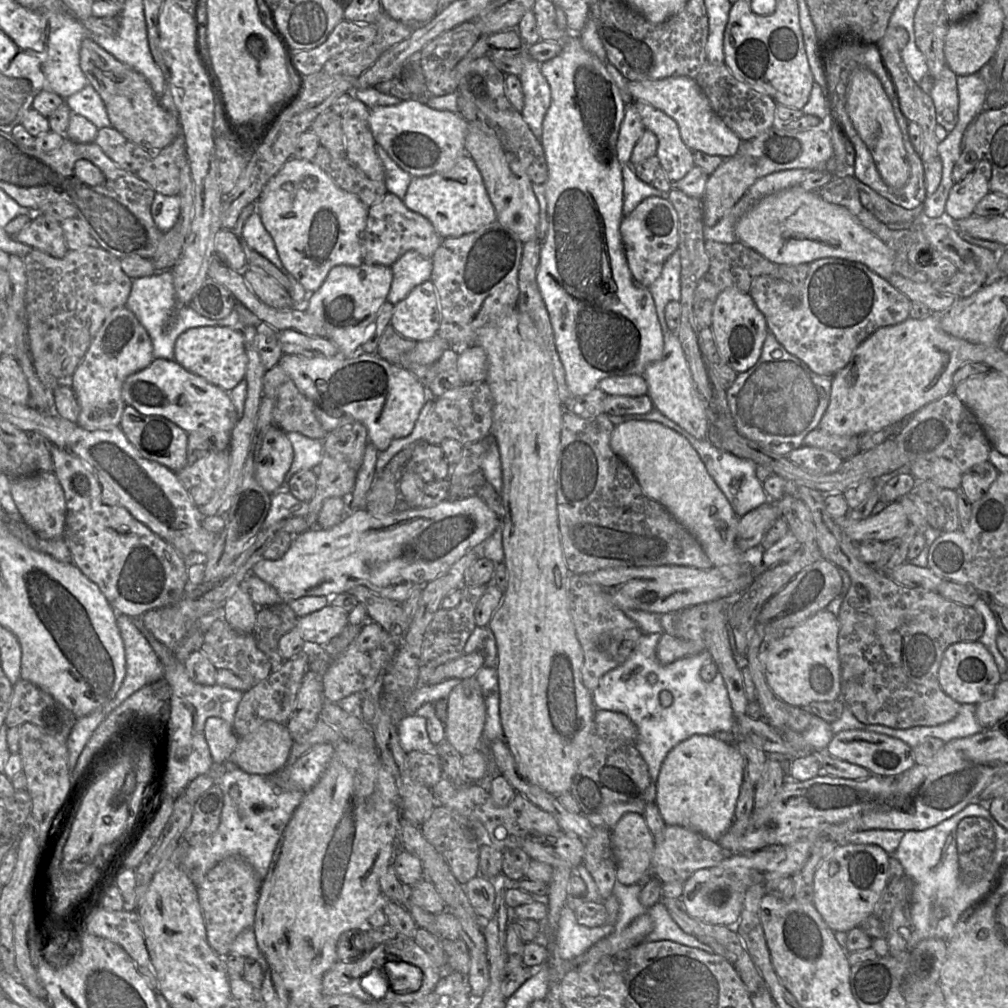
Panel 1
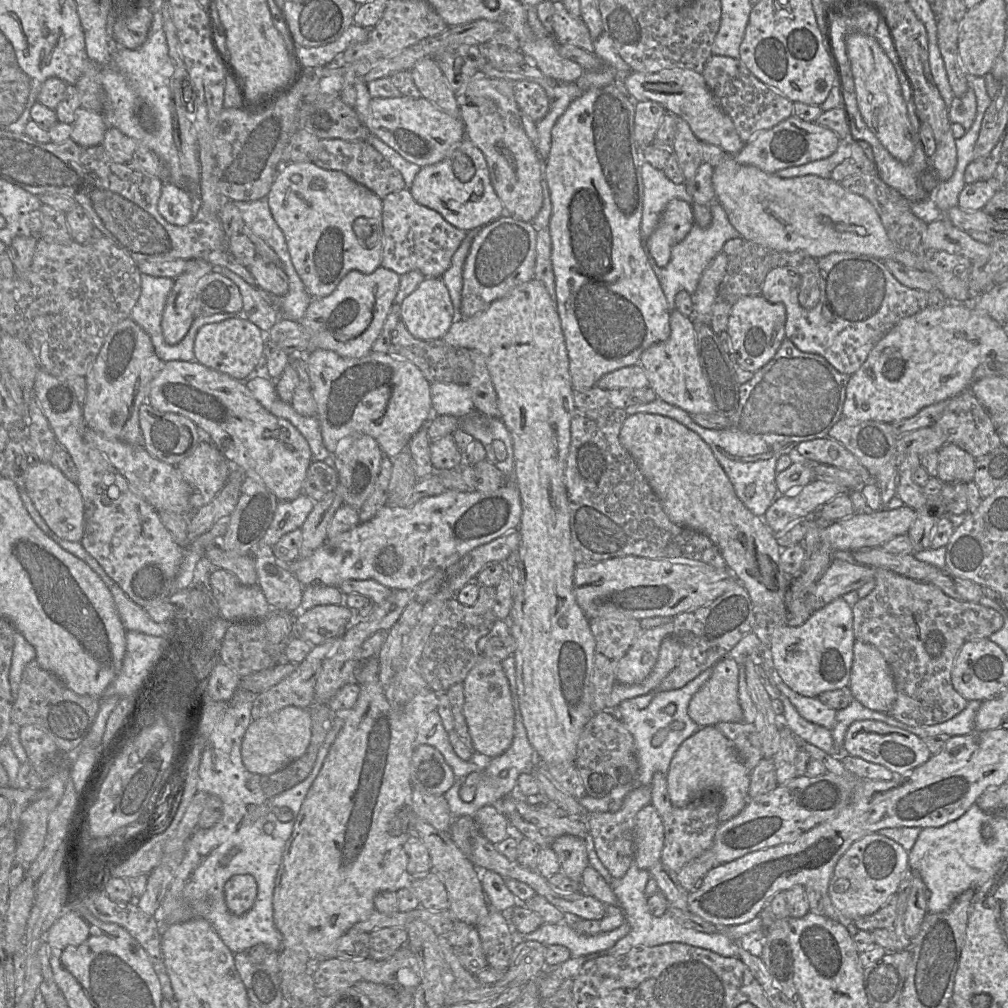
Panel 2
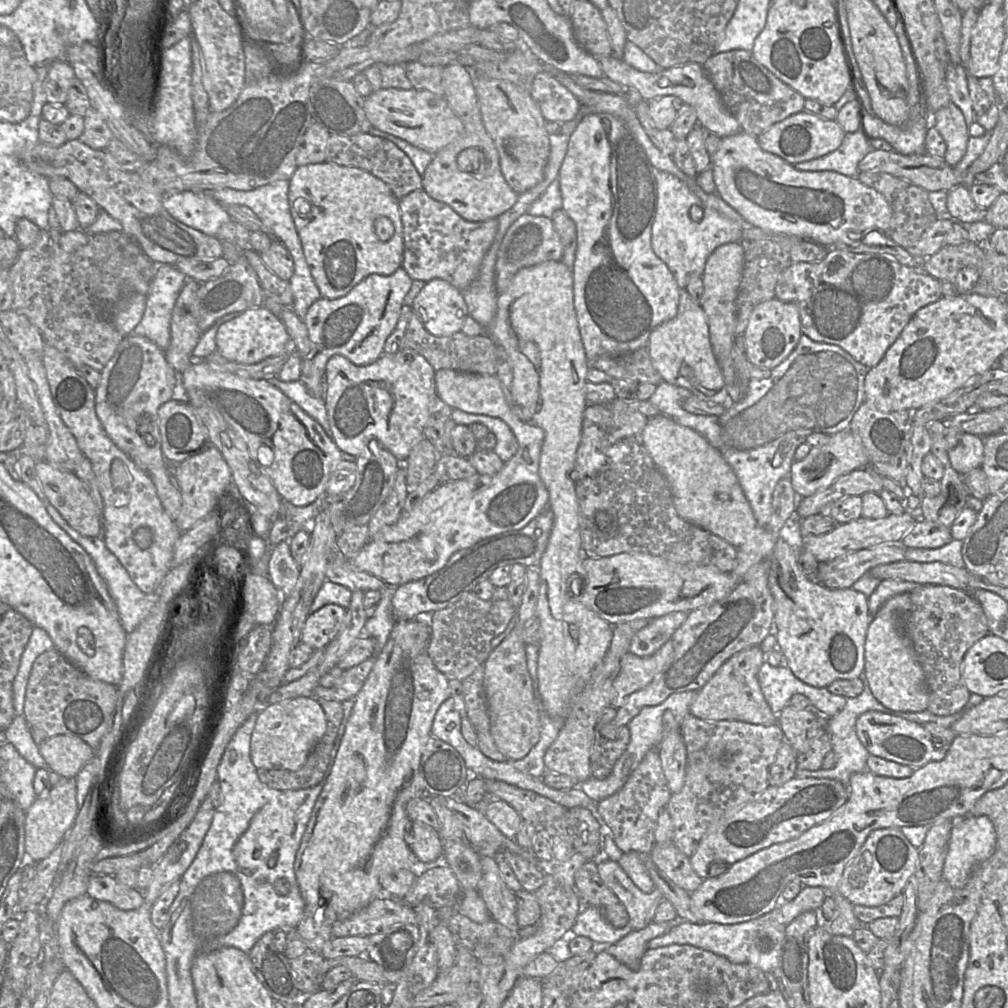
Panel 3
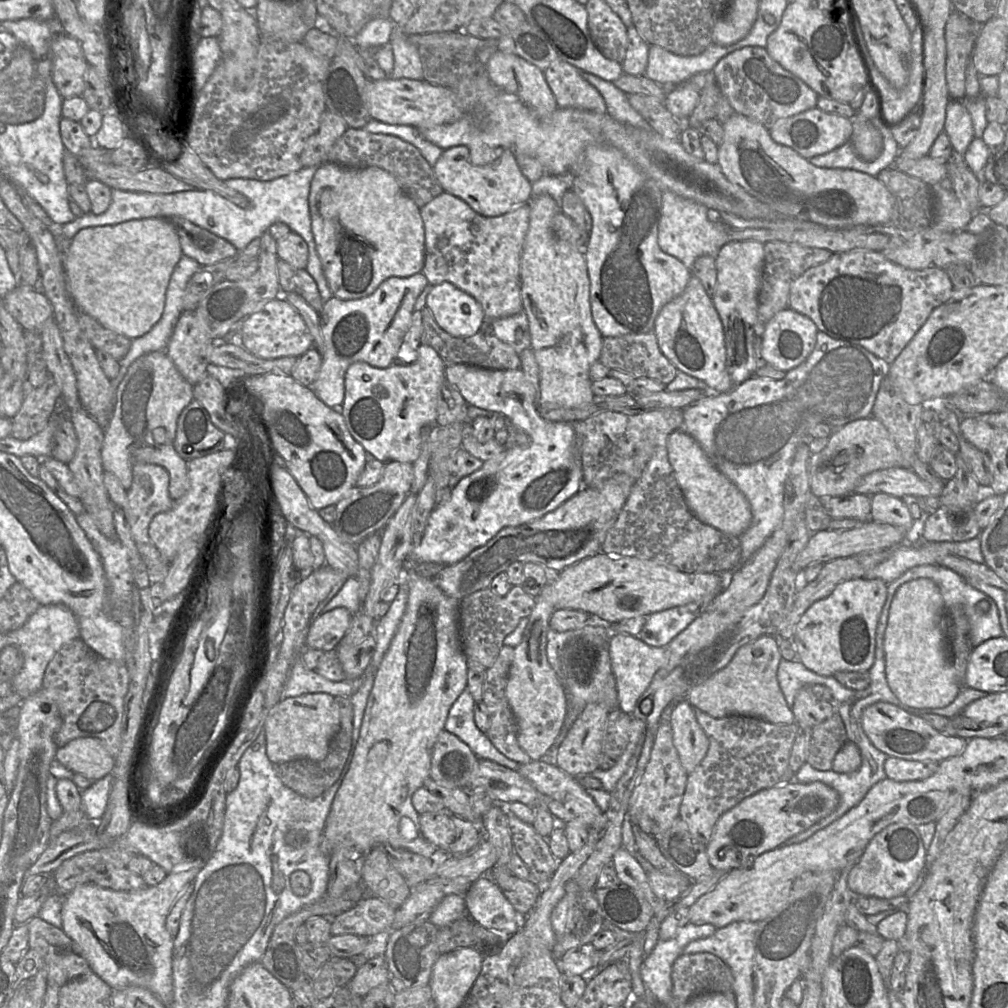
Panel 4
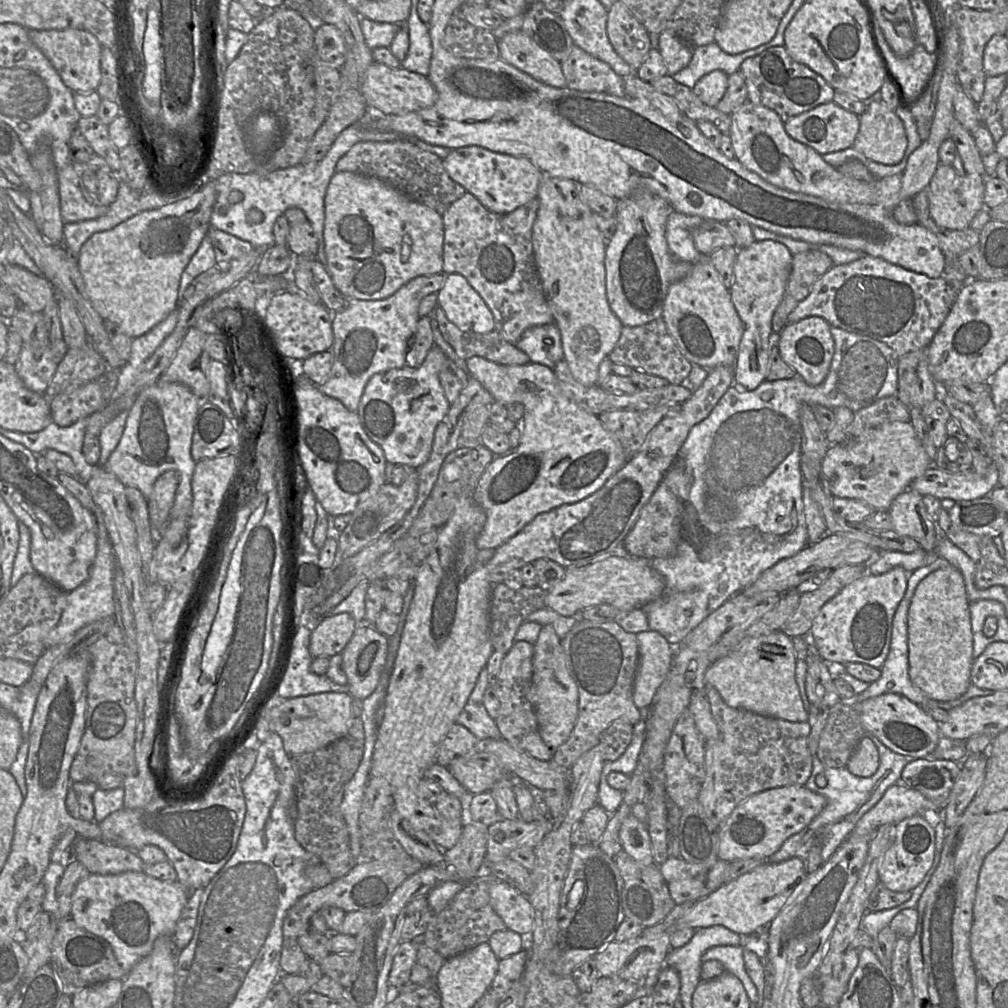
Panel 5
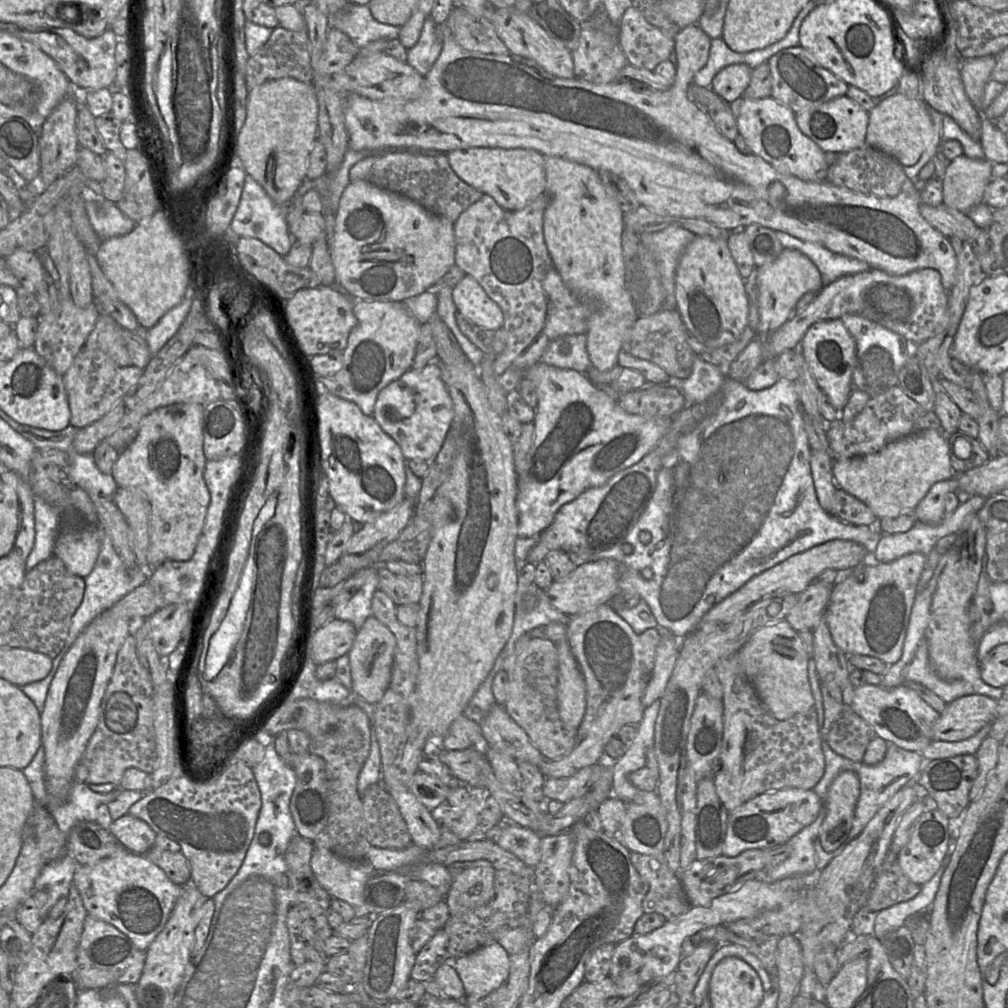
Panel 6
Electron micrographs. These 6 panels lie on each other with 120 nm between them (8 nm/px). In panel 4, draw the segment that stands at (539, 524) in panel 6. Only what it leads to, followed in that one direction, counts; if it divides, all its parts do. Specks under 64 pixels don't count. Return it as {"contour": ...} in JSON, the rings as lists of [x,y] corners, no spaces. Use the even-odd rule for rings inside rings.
{"contour":[[[454,364],[446,366],[445,380],[458,389],[469,406],[508,417],[518,431],[527,435],[528,444],[504,447],[501,454],[458,482],[450,496],[429,515],[420,543],[411,553],[411,563],[453,565],[484,546],[503,528],[536,520],[583,488],[573,424],[548,421],[540,415],[536,389],[522,369],[491,370]]]}

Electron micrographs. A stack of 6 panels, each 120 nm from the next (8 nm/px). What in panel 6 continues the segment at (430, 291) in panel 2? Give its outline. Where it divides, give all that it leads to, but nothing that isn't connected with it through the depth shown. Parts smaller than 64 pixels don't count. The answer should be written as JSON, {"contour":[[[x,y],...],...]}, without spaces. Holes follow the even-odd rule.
{"contour":[[[465,275],[454,287],[452,298],[458,312],[465,319],[490,330],[504,324],[502,309],[470,275]]]}

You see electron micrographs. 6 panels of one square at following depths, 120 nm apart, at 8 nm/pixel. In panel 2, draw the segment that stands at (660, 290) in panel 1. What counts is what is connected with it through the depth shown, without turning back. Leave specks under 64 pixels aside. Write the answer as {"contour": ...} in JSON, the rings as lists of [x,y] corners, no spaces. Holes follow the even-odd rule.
{"contour":[[[713,201],[708,206],[712,217],[710,225],[701,228],[694,224],[688,234],[672,248],[666,266],[656,267],[653,263],[670,311],[674,309],[674,299],[677,293],[682,290],[692,295],[695,293],[702,272],[712,259],[722,251],[724,244],[732,238],[741,237],[740,233],[730,223],[724,208],[717,201]]]}

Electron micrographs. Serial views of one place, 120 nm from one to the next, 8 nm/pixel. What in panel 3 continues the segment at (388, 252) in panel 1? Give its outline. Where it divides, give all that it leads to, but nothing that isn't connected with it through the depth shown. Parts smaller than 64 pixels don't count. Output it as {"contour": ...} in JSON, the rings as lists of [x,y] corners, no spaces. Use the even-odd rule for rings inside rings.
{"contour":[[[415,190],[398,199],[403,225],[402,268],[413,280],[429,282],[443,279],[460,291],[477,278],[482,261],[498,232],[498,220],[469,222],[450,206],[431,198],[424,190]]]}

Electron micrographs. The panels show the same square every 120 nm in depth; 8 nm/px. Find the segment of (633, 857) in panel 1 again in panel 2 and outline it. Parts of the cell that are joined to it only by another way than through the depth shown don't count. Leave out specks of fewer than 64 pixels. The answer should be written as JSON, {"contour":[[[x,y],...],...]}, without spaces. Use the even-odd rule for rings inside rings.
{"contour":[[[653,805],[644,806],[637,813],[633,841],[633,864],[642,870],[649,870],[660,860],[664,845],[663,820]]]}

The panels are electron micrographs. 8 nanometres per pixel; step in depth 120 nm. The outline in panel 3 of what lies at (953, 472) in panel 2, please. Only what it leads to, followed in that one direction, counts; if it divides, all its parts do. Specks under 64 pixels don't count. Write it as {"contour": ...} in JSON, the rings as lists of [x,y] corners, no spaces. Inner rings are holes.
{"contour":[[[973,434],[947,435],[949,462],[961,475],[981,467],[984,456],[984,438]]]}

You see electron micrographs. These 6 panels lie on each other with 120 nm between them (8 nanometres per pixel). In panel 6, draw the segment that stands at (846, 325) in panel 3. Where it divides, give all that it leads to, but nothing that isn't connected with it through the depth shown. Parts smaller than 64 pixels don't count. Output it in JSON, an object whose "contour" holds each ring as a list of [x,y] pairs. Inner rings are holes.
{"contour":[[[879,269],[842,276],[824,286],[814,300],[801,312],[792,316],[767,339],[754,339],[728,365],[727,378],[739,382],[745,380],[766,360],[774,360],[787,350],[798,350],[798,346],[815,323],[840,319],[845,314],[857,314],[867,318],[918,345],[941,332],[949,324],[948,295],[943,287],[941,275],[933,269],[922,269],[905,275],[890,275]]]}

